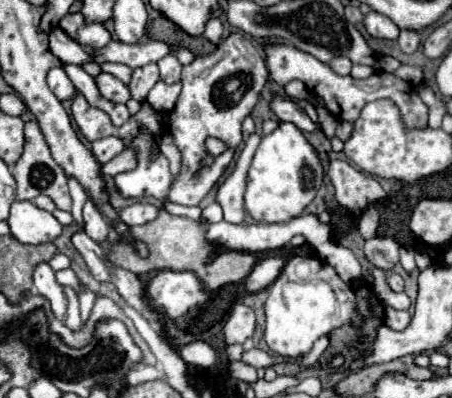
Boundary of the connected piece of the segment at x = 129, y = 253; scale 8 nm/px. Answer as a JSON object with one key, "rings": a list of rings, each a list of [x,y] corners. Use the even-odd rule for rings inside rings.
{"rings":[[[165,209],[159,211],[159,217],[155,221],[149,221],[149,223],[139,225],[139,227],[131,227],[129,235],[135,237],[135,239],[145,241],[149,245],[151,255],[147,259],[141,259],[129,243],[117,243],[109,251],[109,259],[115,265],[119,265],[123,269],[129,269],[129,271],[133,271],[137,275],[143,275],[143,273],[149,273],[149,271],[161,271],[161,269],[193,271],[195,267],[203,265],[209,259],[209,255],[213,253],[213,245],[209,245],[209,241],[205,239],[205,229],[199,223],[195,223],[195,221],[191,221],[187,217],[171,215]]]}

